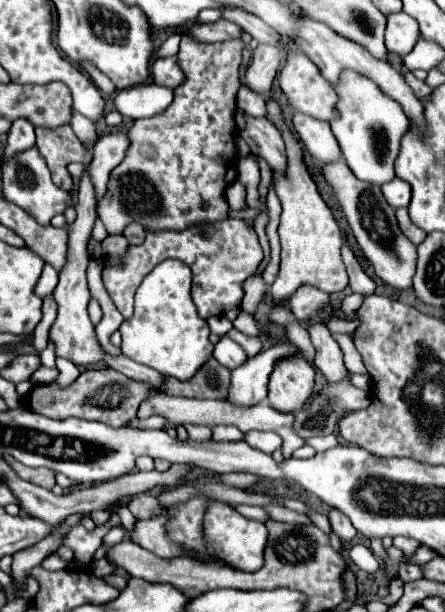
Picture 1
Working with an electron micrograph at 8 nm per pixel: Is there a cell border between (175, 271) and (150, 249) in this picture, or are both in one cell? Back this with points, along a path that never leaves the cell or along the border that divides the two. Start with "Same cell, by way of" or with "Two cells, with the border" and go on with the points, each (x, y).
Two cells, with the border (137, 290), (145, 276), (155, 266), (158, 266), (163, 260), (177, 259), (187, 264), (191, 269), (191, 295), (195, 306)

